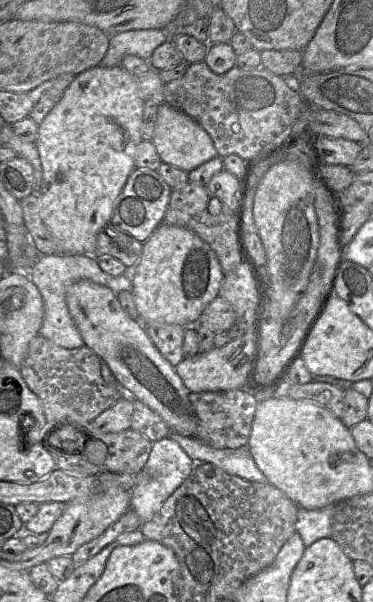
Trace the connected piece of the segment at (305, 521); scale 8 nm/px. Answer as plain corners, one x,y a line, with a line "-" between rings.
343,503
315,510
298,507
295,529
301,536
305,548
321,538
330,537
331,519
342,507

